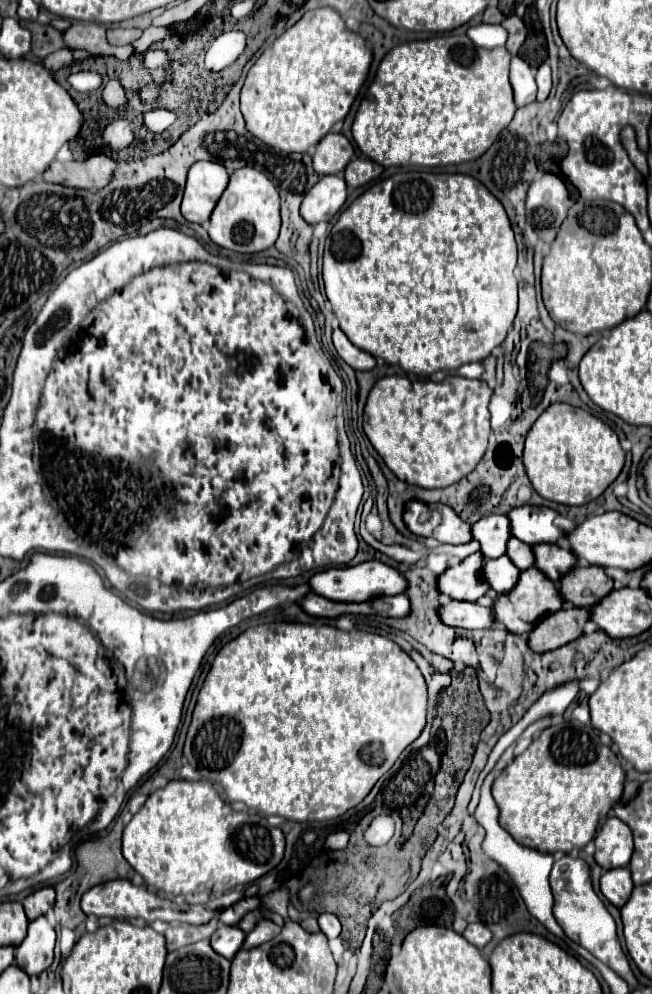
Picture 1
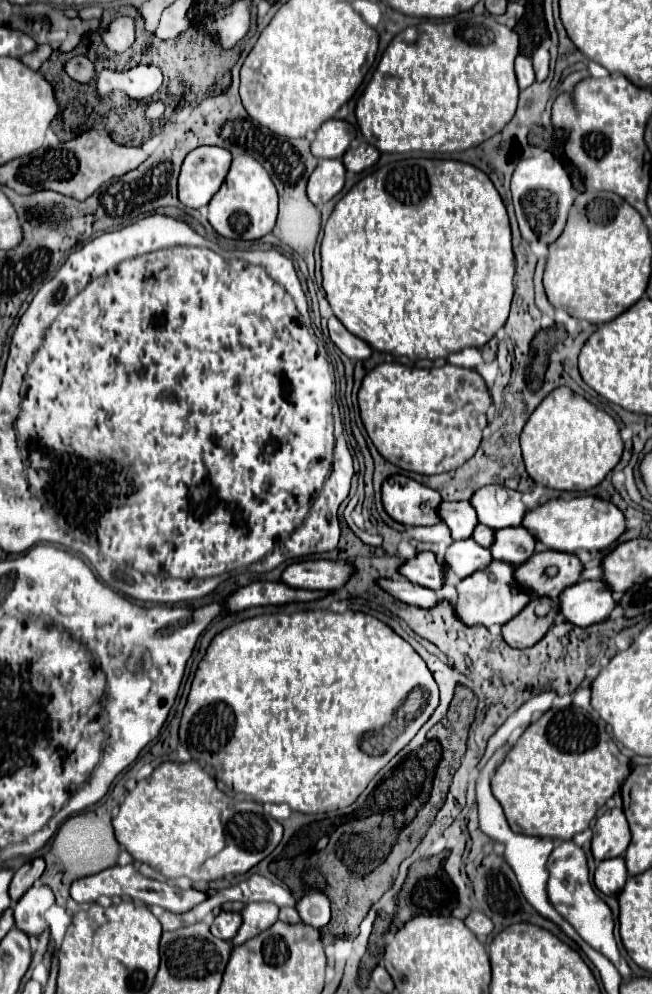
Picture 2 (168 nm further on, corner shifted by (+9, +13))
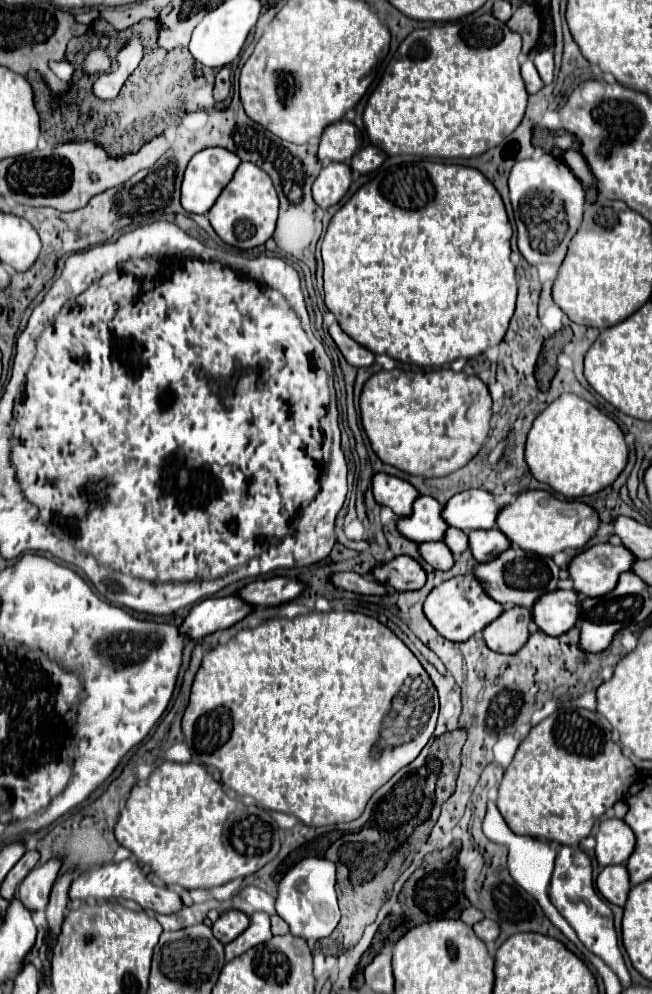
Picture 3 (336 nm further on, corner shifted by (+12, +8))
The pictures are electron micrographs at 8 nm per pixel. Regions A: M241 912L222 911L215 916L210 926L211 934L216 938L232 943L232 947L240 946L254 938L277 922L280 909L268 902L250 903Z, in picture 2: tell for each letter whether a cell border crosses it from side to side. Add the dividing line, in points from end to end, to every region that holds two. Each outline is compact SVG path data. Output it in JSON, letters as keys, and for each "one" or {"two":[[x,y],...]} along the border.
{"A":{"two":[[240,912],[240,926],[232,937],[232,941]]}}

